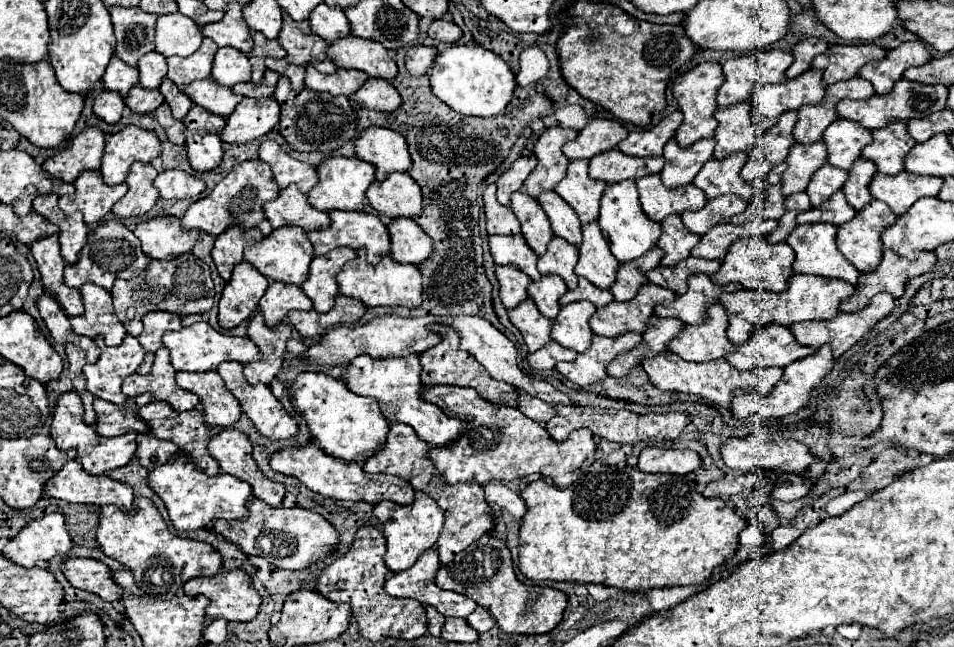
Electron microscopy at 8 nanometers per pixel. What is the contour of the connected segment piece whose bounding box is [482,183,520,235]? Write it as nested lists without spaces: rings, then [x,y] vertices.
[[[488,185],[484,189],[484,213],[486,227],[490,235],[514,235],[520,233],[520,223],[510,207],[504,207],[496,201],[496,185]]]

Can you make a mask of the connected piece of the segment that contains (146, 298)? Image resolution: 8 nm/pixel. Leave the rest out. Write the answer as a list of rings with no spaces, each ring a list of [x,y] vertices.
[[[192,253],[180,255],[172,261],[156,261],[152,259],[144,273],[130,281],[116,281],[112,287],[112,299],[114,309],[120,321],[124,321],[124,327],[128,335],[138,337],[142,329],[142,317],[150,311],[168,311],[174,315],[190,315],[190,313],[206,313],[210,311],[214,303],[214,283],[210,277],[210,267],[194,257]]]

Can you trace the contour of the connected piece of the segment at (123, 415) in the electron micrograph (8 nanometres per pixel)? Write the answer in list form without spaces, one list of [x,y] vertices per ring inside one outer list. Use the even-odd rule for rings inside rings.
[[[148,393],[130,399],[124,407],[112,405],[104,399],[94,399],[94,411],[98,415],[98,421],[94,425],[96,433],[100,437],[116,437],[116,435],[124,435],[128,431],[150,433],[148,425],[144,421],[140,421],[136,415],[138,407],[142,407],[150,401],[152,401],[152,395],[148,395]]]

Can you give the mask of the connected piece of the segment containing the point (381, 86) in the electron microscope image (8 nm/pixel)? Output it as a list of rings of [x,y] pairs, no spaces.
[[[370,77],[356,93],[354,93],[354,101],[366,109],[374,109],[374,111],[392,111],[400,105],[400,95],[398,91],[384,79],[374,79]]]

